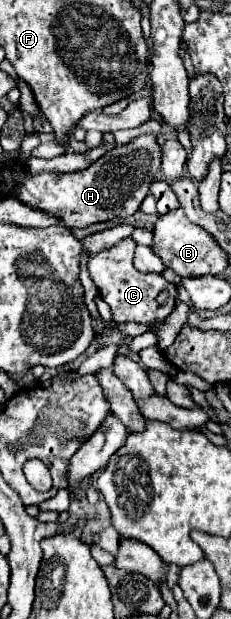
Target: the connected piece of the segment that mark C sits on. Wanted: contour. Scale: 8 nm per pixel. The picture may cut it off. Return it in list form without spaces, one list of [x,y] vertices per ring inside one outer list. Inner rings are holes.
[[[126,238],[114,248],[108,248],[98,254],[90,254],[88,258],[88,272],[94,280],[96,288],[100,290],[102,300],[112,308],[114,322],[138,322],[138,324],[152,324],[154,320],[164,320],[172,310],[176,302],[176,286],[166,282],[160,274],[142,274],[132,266],[136,242],[132,238]],[[168,292],[168,300],[164,306],[158,304],[158,294]]]

